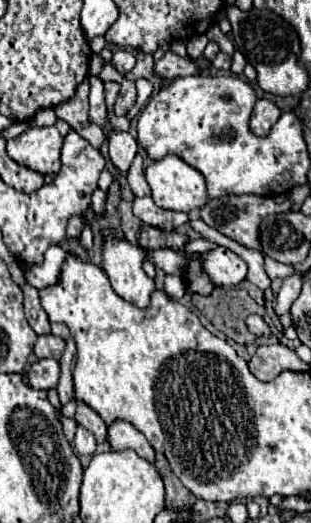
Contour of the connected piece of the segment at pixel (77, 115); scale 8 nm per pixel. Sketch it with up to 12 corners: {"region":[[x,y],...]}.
{"region":[[88,80],[54,108],[94,148],[104,130],[88,118]]}

